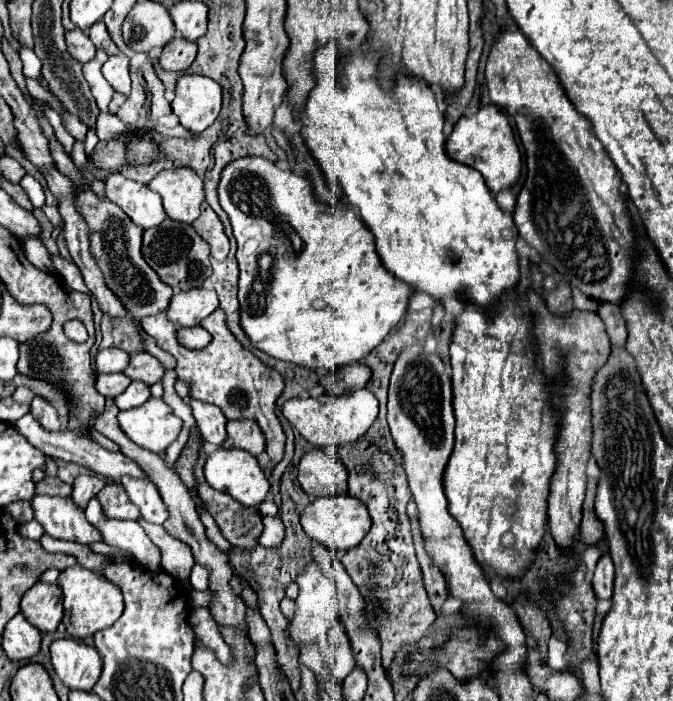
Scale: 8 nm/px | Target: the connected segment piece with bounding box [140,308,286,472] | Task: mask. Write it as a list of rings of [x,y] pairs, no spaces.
[[[216,308],[216,312],[212,312],[202,322],[202,328],[212,334],[212,342],[202,350],[186,350],[184,346],[180,346],[180,342],[176,340],[178,324],[172,324],[166,318],[166,312],[160,312],[156,316],[146,316],[144,320],[140,320],[140,324],[148,334],[152,334],[158,340],[160,348],[168,350],[178,360],[176,366],[178,378],[192,382],[192,390],[190,390],[192,398],[220,406],[228,420],[242,418],[256,420],[260,424],[266,436],[266,454],[270,456],[268,472],[272,472],[272,468],[282,460],[284,444],[286,444],[286,434],[276,416],[276,400],[284,390],[284,378],[274,368],[262,364],[262,360],[256,358],[252,352],[242,348],[236,336],[228,330],[224,310]]]

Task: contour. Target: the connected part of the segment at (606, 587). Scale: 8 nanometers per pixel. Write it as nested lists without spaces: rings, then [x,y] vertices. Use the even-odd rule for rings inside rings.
[[[604,554],[594,570],[594,578],[592,578],[592,588],[594,594],[602,600],[612,598],[612,582],[614,582],[614,564],[610,560],[608,554]]]

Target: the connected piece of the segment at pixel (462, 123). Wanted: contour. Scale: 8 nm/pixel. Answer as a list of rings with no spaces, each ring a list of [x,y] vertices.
[[[482,106],[476,114],[462,116],[454,124],[452,134],[446,138],[446,154],[450,160],[478,170],[484,176],[486,186],[494,194],[514,186],[520,178],[522,160],[514,140],[514,132],[506,114],[498,106]]]

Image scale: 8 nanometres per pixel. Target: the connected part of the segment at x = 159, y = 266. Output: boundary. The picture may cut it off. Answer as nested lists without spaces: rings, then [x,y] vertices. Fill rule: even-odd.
[[[166,218],[160,226],[144,232],[144,242],[142,242],[144,260],[150,264],[152,270],[156,270],[160,280],[174,290],[190,290],[202,286],[202,282],[212,274],[208,254],[210,254],[208,242],[202,240],[196,234],[196,230],[188,224]]]

